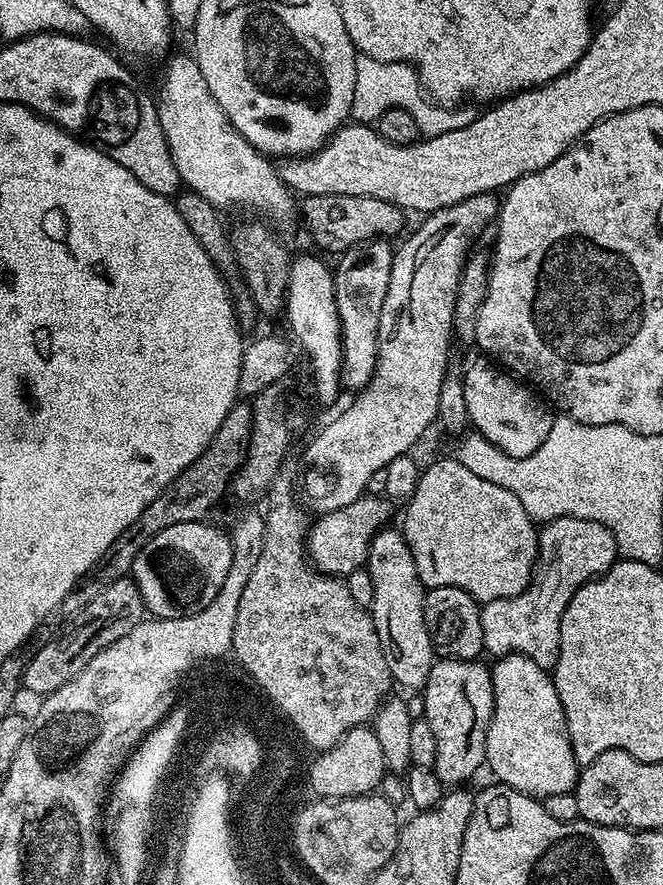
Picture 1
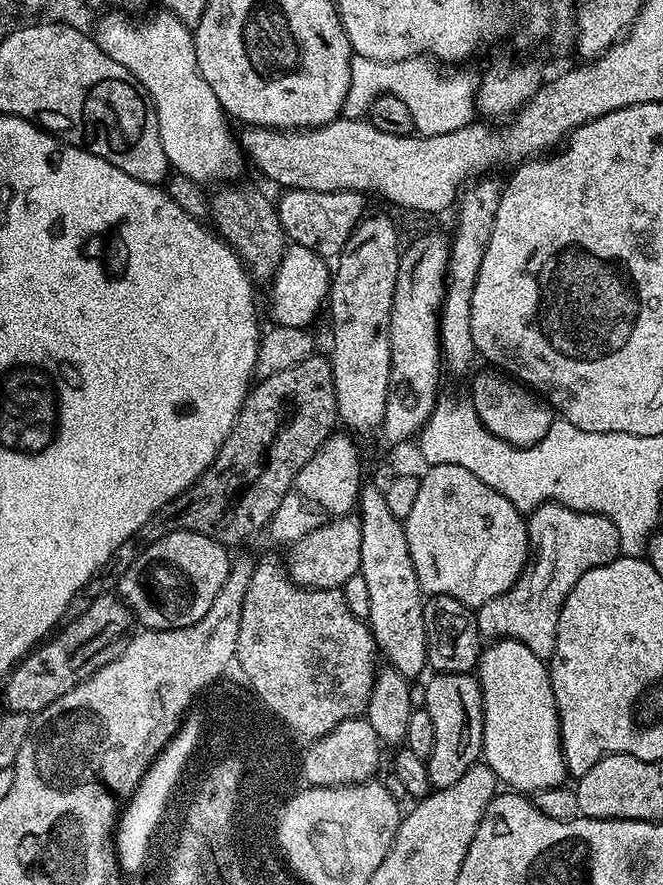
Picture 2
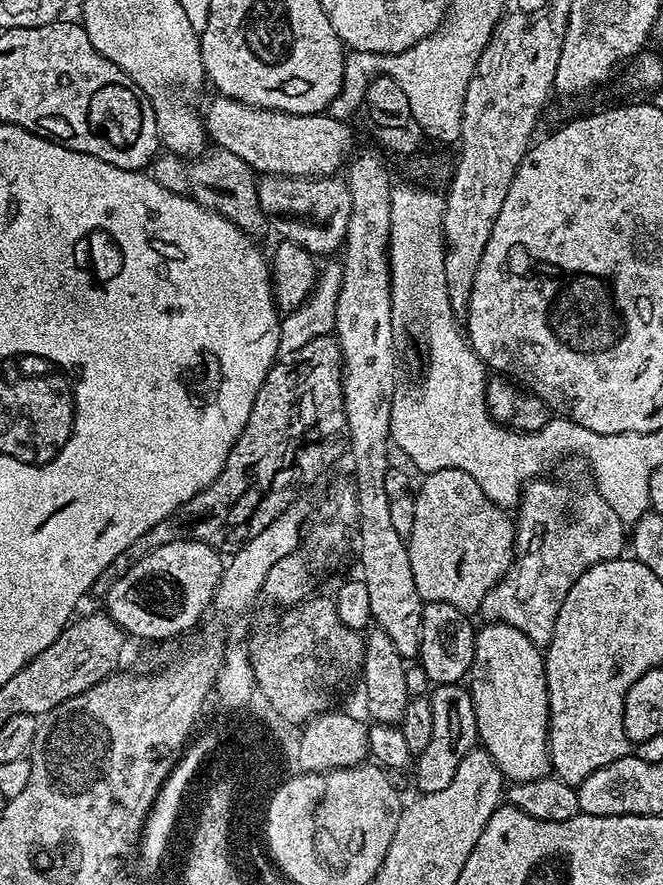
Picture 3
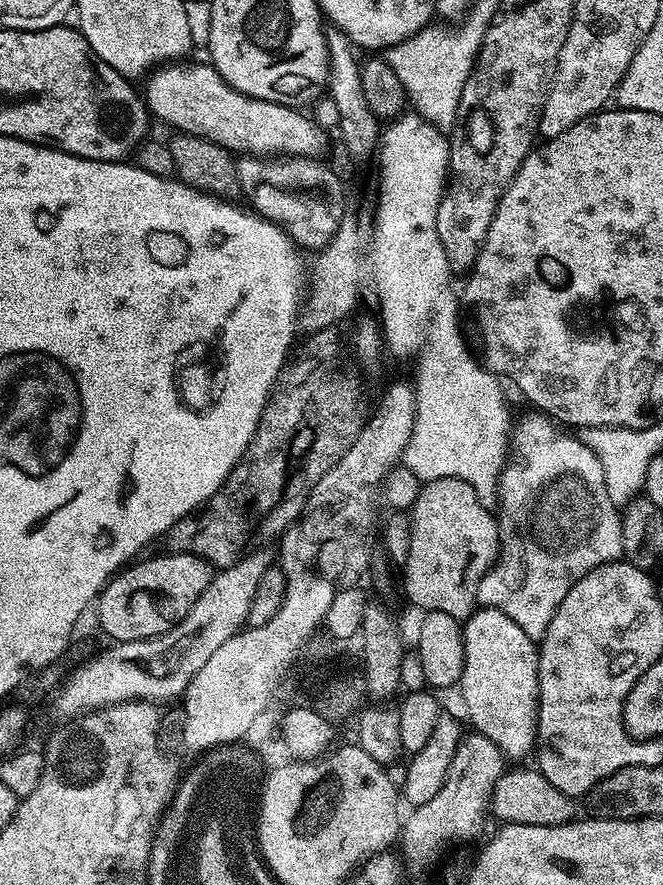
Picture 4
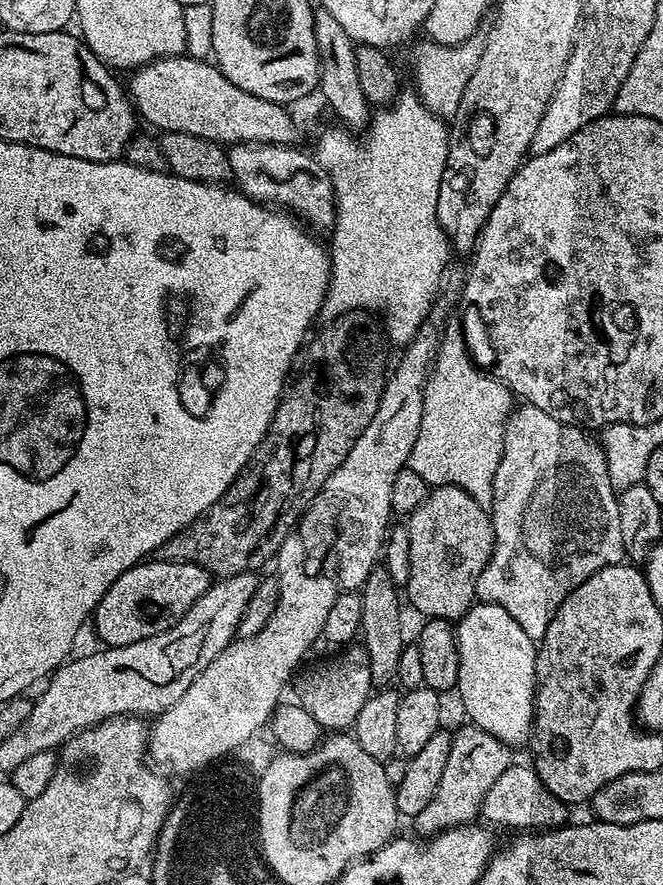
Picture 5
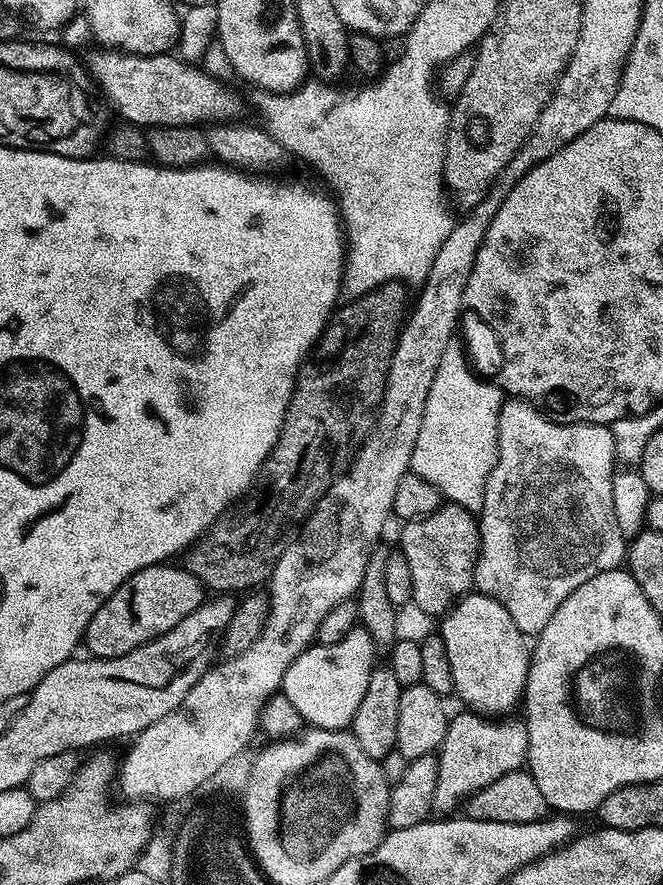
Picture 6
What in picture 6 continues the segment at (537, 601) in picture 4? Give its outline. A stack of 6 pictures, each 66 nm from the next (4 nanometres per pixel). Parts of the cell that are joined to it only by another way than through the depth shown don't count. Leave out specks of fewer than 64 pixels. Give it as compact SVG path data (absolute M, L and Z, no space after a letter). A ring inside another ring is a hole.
M519 398L505 399L500 408L498 418L498 438L500 449L494 470L490 470L490 478L486 482L486 498L482 502L482 510L478 514L480 525L480 554L476 558L474 573L474 588L479 595L494 598L514 618L514 626L524 633L525 637L539 637L540 631L554 618L554 610L582 586L582 582L590 582L603 572L609 572L621 567L626 560L626 541L622 530L618 530L618 521L614 518L614 490L612 478L617 467L616 447L612 437L612 429L606 424L559 424L554 418L549 418L537 405Z

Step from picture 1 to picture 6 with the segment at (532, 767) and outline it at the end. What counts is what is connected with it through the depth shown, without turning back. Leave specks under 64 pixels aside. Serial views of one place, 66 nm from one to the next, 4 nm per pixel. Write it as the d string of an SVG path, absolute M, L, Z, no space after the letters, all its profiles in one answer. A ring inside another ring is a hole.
M479 594L457 600L439 621L438 635L450 658L455 695L460 695L471 711L496 718L499 712L508 712L521 703L528 677L530 648L524 633L514 626L514 618L506 614L499 602Z

